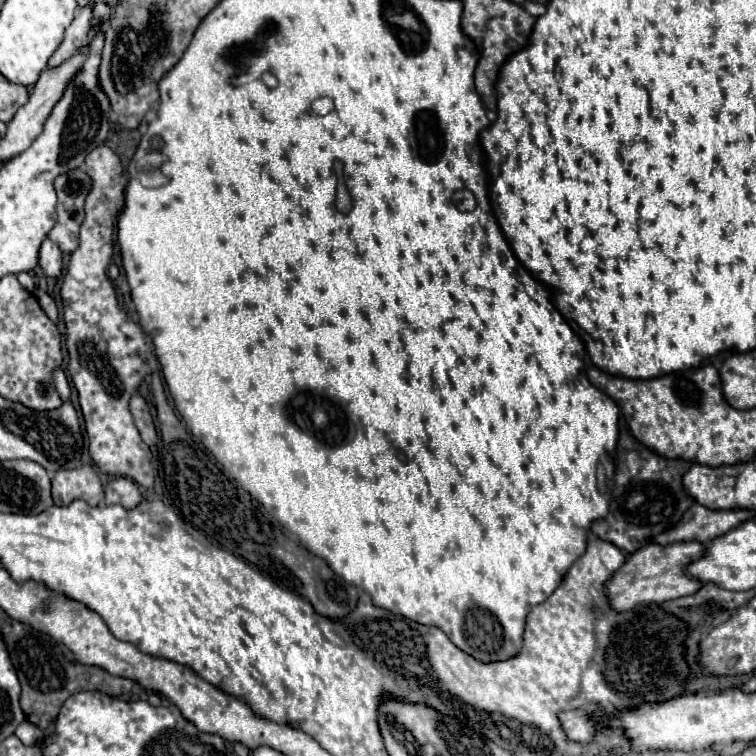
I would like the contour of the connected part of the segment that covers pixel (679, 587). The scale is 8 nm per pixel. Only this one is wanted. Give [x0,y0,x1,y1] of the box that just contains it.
[604,542,702,612]

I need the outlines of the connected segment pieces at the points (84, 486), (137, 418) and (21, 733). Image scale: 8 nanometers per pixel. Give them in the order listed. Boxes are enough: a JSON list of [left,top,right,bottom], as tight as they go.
[[52,464,104,506],[130,392,158,446],[16,720,44,744]]

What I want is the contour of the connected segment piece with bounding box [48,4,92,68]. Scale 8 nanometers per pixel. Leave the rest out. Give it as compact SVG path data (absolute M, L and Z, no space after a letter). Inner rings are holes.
M84 6L80 10L80 14L72 20L72 24L66 28L64 32L64 40L58 46L58 50L52 54L52 58L48 60L48 68L56 68L62 62L66 62L76 50L80 50L88 38L88 30L90 30L90 18L92 18L92 6Z

